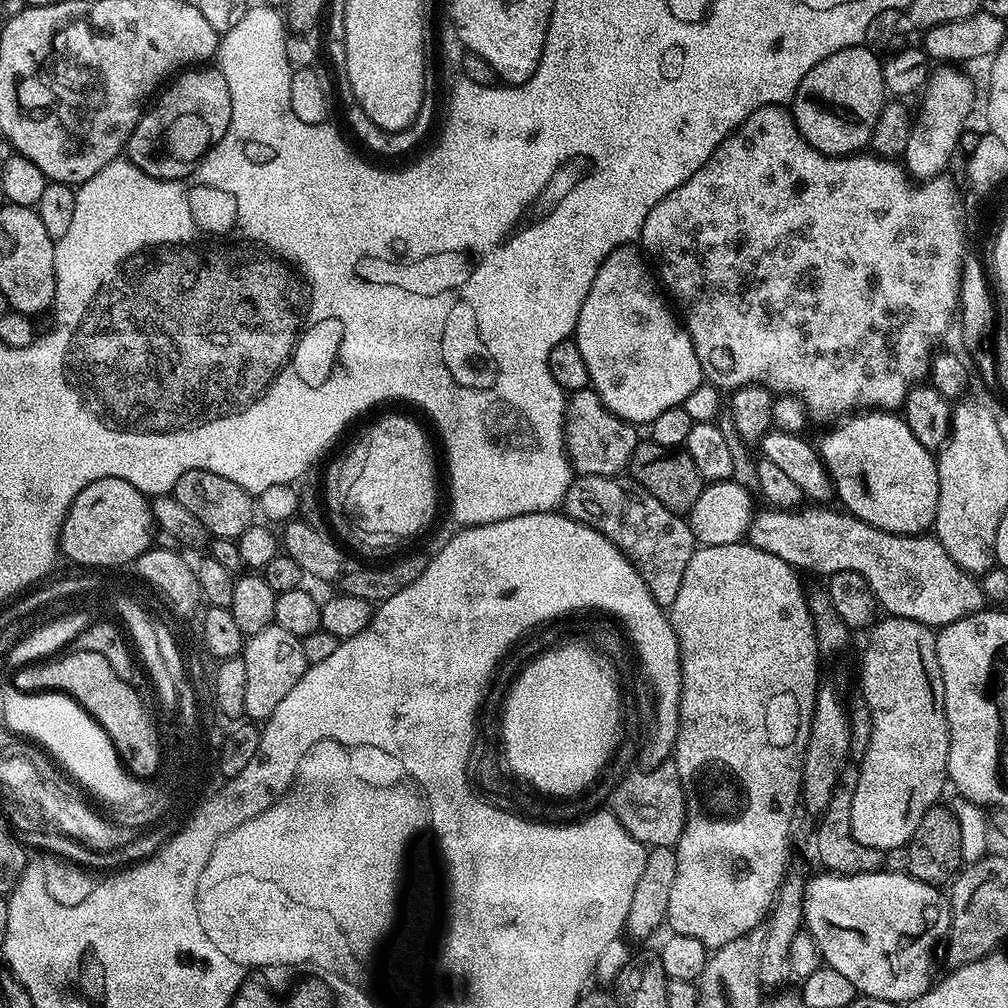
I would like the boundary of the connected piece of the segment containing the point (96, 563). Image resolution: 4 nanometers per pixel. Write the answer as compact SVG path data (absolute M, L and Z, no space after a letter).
M98 478L76 495L60 528L59 551L88 570L116 570L119 564L131 565L154 544L154 521L149 497L122 478Z

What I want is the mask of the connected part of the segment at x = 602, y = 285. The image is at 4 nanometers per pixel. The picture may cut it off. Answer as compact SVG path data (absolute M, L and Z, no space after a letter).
M625 246L611 252L602 262L598 274L594 274L594 286L590 286L586 302L582 302L574 339L578 350L582 350L586 370L590 370L591 387L596 389L604 405L631 424L648 426L663 411L681 407L684 400L690 398L691 391L698 390L705 379L698 354L694 354L688 329L678 319L669 301L660 297L661 289L654 276L652 281L652 276L644 265L645 257L634 249L635 247Z

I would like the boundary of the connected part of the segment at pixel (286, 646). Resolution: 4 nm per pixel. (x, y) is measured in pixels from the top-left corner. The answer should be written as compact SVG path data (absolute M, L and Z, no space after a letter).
M274 622L266 630L258 630L258 634L245 639L242 655L246 662L244 716L252 722L263 722L272 717L278 702L290 694L310 665L306 662L306 654L302 654L300 637L290 634L290 630L282 630Z

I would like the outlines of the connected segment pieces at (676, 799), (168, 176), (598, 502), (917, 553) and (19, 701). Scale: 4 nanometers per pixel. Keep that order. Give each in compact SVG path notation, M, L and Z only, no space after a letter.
M664 762L656 767L660 768L654 769L649 776L643 776L640 772L634 773L635 771L625 775L620 800L611 801L613 804L610 812L638 843L648 848L670 848L684 833L684 791L675 763Z
M192 66L187 70L181 71L179 75L155 97L155 100L134 126L134 130L128 139L124 151L126 158L131 161L132 164L138 166L143 173L158 180L184 179L185 176L188 176L189 173L192 172L196 164L199 163L201 157L221 140L222 134L226 134L226 130L230 126L230 118L232 117L230 86L226 86L226 78L220 72L219 67Z
M582 476L573 479L568 493L564 496L563 511L573 520L580 520L594 530L601 532L614 546L618 546L625 558L642 574L642 580L654 594L660 607L671 609L674 598L678 598L678 590L682 586L682 574L686 574L686 565L698 547L694 534L690 530L687 519L681 513L666 510L654 494L650 494L641 484L631 478L617 478L616 476Z
M775 506L769 507L769 512L757 511L752 518L752 527L748 529L747 539L758 550L766 550L766 554L774 554L778 558L782 558L782 562L786 562L790 567L799 570L801 573L817 572L821 578L827 578L834 575L835 572L842 570L850 570L862 574L862 578L866 578L866 582L870 586L870 590L876 596L877 605L881 609L885 608L885 613L888 616L901 616L902 618L910 618L914 622L922 622L929 626L943 626L946 624L953 624L962 618L972 616L975 612L981 611L985 607L986 597L980 588L979 579L973 573L962 570L962 566L958 566L958 562L954 562L954 558L950 558L950 554L946 554L946 550L940 545L940 541L932 534L921 534L918 536L903 536L902 534L894 534L886 530L878 530L874 526L870 526L866 522L862 522L858 517L852 515L847 510L839 510L835 512L834 509L828 508L832 506L808 506L812 508L804 508L805 506L797 507L795 510L791 508L777 508Z
M51 694L40 696L40 700L32 696L7 696L7 698L8 716L3 722L16 735L35 742L57 765L62 762L68 764L68 768L72 768L72 772L76 772L76 775L84 780L84 784L91 784L91 788L96 788L96 792L107 796L108 800L132 800L132 796L140 796L140 784L132 783L132 773L120 761L120 756L114 750L110 738L82 705L74 703L68 696L52 696Z

